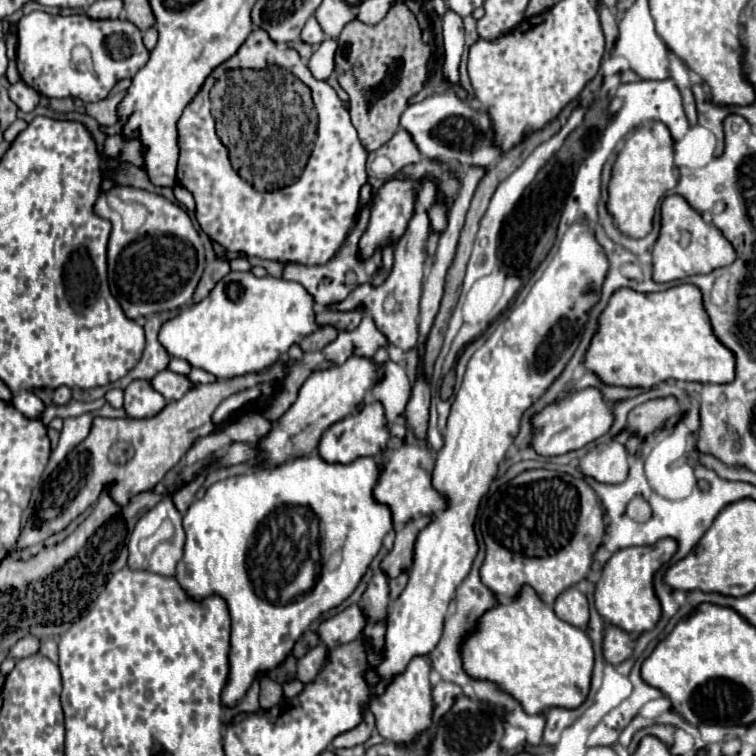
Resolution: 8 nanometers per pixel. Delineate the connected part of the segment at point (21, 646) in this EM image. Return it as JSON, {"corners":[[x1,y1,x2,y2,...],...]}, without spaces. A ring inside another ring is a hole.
{"corners":[[25,637,25,639,21,639,21,641,17,641,13,645,13,649,9,651,9,655,13,659,21,659,21,657,37,653,37,649,39,649,39,639,37,637]]}

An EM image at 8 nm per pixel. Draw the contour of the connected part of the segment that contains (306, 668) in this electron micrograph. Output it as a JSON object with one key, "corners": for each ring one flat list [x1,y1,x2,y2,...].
{"corners":[[317,645,303,659,299,659,297,677,301,683,313,683,313,679,317,679,317,671,321,671,321,663,325,663,325,655,329,655,329,651,323,645]]}

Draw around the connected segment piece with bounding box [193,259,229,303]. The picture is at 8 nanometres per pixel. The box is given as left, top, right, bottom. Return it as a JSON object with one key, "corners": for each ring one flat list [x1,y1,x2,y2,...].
{"corners":[[215,259,211,263,207,263,203,275,201,275,201,281,193,293,193,301,199,303,201,299,205,299,209,295,209,291,215,287,215,283,225,277,229,273,229,263,225,259]]}

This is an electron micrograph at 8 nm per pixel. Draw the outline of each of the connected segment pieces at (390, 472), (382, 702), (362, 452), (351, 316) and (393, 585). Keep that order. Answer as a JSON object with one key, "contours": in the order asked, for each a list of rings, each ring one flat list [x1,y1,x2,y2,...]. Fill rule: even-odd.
{"contours":[[[421,443,401,445,391,451,383,451,379,455,381,461,381,473,377,479,377,485,373,487,373,499,377,503,389,507,393,525,407,523,409,519,421,517,421,515,433,515,445,509,445,499,431,487,431,471,433,471,433,457,431,449]],[[417,655,411,659,407,669,393,677,381,695,371,695,367,701,369,711,375,715,375,727,383,739,395,743,411,743,417,733,431,725,433,701,431,701,431,683,429,683,429,663,425,657]],[[375,401,375,403,363,405,361,411,333,423,333,427,329,427,321,435,321,441,317,445,317,453,327,463,351,463,359,457,379,455,387,447,387,439,389,439,389,431,387,431,387,425,385,425,383,407,381,407,381,403]],[[361,308,352,311,326,310,321,314,316,314,315,321,319,326,328,324,338,330,353,330,361,321,359,312]],[[401,573,397,579,389,579,389,595,391,599,397,599,397,595,401,595,401,591,407,585,407,575]]]}

